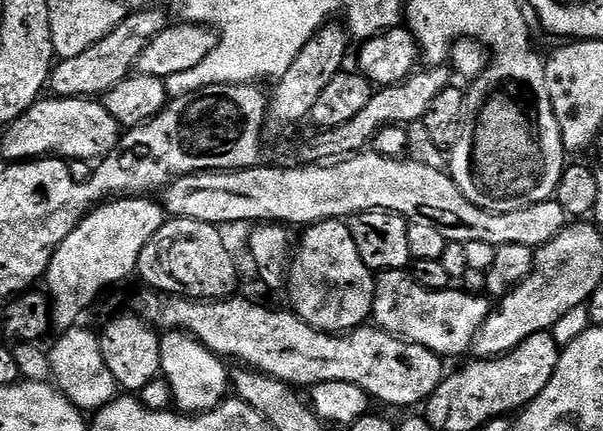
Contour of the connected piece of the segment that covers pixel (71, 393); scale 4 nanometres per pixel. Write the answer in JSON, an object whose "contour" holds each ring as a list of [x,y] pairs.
{"contour":[[[85,327],[70,328],[49,348],[51,378],[59,391],[80,411],[92,413],[117,398],[120,388],[104,362],[101,338]]]}

